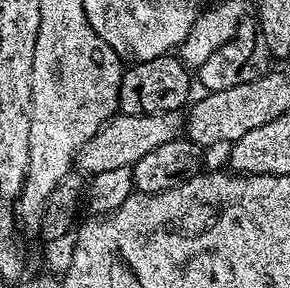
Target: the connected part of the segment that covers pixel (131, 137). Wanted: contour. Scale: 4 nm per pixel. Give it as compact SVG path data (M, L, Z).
M179 112L159 113L158 115L119 115L107 121L103 128L80 148L74 162L81 174L91 175L110 171L117 167L131 167L142 155L154 151L154 147L162 147L162 143L177 140L182 133L182 117Z

